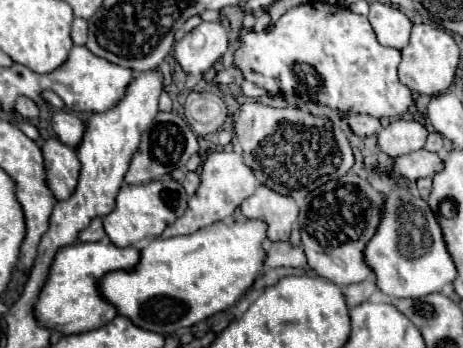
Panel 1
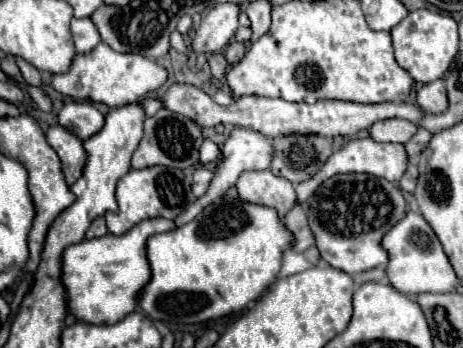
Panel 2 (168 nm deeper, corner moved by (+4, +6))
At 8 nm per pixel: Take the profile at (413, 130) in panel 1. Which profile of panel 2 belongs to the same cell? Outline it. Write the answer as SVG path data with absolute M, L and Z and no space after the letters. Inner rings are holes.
M389 118L389 120L381 120L371 124L369 134L375 142L399 142L405 144L407 140L411 140L411 136L415 136L417 126L409 120L403 118Z

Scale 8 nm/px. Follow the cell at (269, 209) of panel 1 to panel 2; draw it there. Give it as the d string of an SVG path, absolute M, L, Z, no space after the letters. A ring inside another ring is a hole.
M247 170L239 176L235 186L241 200L273 206L281 218L291 210L291 204L295 204L297 200L293 184L281 176L275 176L271 170Z

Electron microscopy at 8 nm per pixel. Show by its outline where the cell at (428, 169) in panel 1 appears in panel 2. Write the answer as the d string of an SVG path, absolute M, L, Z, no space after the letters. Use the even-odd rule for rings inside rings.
M357 138L357 140L345 142L341 148L333 150L333 154L319 166L319 170L309 180L303 180L303 182L295 184L295 190L297 190L299 200L307 200L331 176L351 174L351 172L365 172L365 174L371 174L371 176L377 176L377 178L399 182L405 168L407 168L407 154L405 154L405 148L401 144L381 144L381 142L375 142L373 138L363 138L363 140Z

